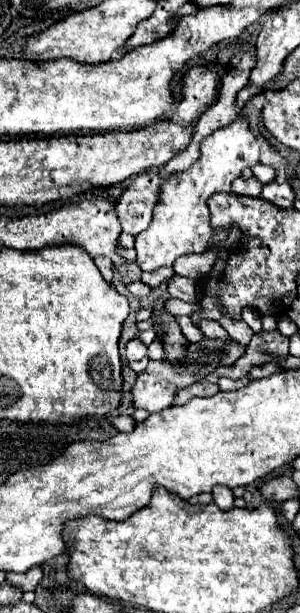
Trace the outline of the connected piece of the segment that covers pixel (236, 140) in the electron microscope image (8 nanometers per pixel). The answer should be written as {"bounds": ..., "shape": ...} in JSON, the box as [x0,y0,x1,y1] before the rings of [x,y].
{"bounds":[134,112,260,272],"shape":[[[242,112],[230,126],[218,130],[218,136],[210,134],[202,142],[200,160],[190,170],[172,174],[162,182],[162,192],[154,208],[152,224],[148,226],[148,230],[136,236],[136,246],[134,246],[136,264],[144,272],[150,272],[162,266],[170,268],[178,256],[206,252],[208,240],[214,236],[214,230],[210,226],[210,214],[208,214],[208,198],[218,190],[230,192],[232,180],[238,178],[244,168],[252,168],[254,164],[258,164],[258,156],[260,156],[258,140],[250,132],[248,120]]]}

